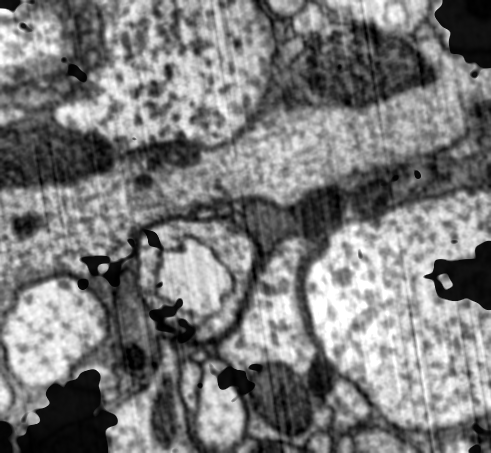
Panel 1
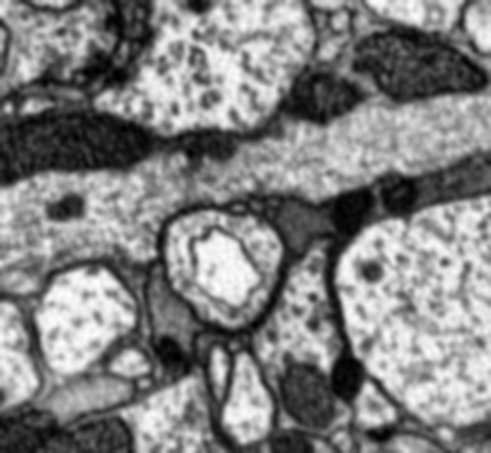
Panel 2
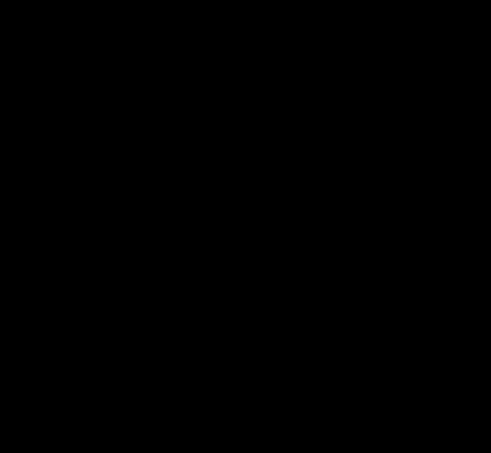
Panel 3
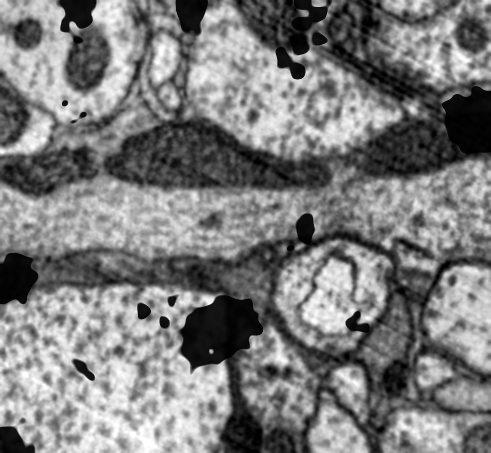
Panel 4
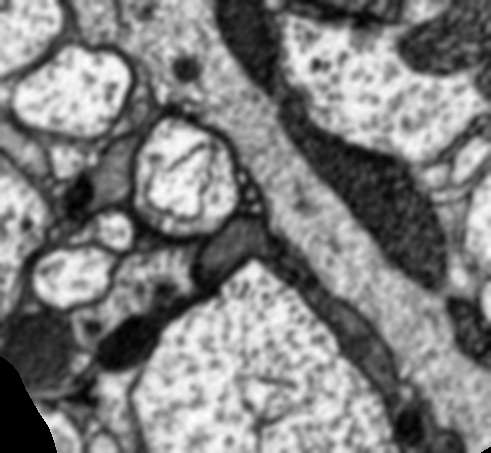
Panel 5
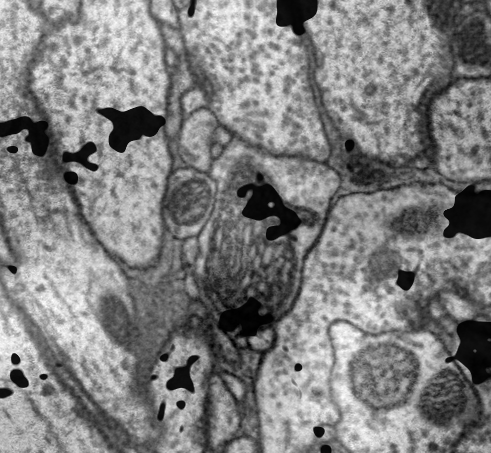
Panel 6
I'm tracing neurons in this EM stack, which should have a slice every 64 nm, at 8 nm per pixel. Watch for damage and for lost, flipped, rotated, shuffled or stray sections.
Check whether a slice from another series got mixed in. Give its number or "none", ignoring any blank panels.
6

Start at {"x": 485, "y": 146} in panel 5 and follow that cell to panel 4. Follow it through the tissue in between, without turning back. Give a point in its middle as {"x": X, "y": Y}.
{"x": 166, "y": 50}

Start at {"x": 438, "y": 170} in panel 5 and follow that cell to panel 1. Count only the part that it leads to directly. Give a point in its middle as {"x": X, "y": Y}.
{"x": 308, "y": 22}

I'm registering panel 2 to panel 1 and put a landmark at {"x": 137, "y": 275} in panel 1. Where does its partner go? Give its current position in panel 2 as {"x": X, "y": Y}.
{"x": 168, "y": 265}

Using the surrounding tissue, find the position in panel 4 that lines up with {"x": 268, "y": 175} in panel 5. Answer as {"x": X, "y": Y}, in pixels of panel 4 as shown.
{"x": 283, "y": 227}

